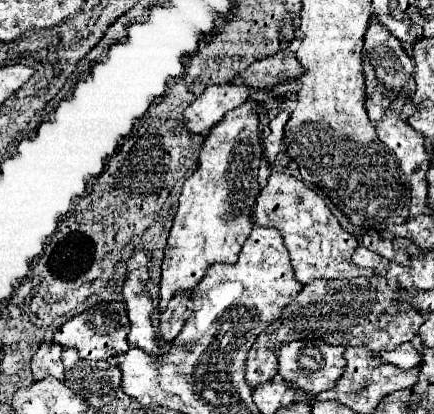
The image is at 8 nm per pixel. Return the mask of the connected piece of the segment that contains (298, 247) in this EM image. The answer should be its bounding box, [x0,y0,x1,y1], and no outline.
[253,174,373,284]

